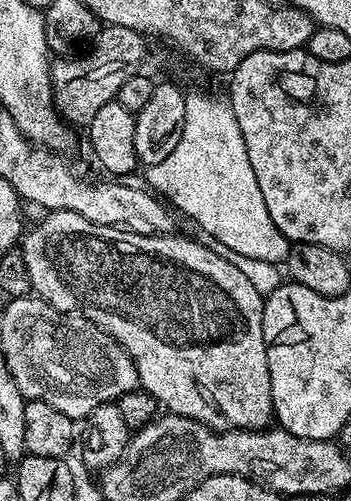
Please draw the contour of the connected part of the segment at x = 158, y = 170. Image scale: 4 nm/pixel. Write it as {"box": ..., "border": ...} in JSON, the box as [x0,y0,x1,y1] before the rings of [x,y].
{"box":[146,92,292,265],"border":[[[203,92],[190,93],[177,147],[169,158],[150,165],[146,172],[146,187],[176,213],[184,212],[201,231],[208,232],[220,249],[263,264],[282,265],[286,261],[292,243],[273,226],[273,218],[269,218],[265,198],[261,198],[261,186],[257,186],[253,166],[249,166],[241,126],[237,126],[226,99],[218,100]]]}

